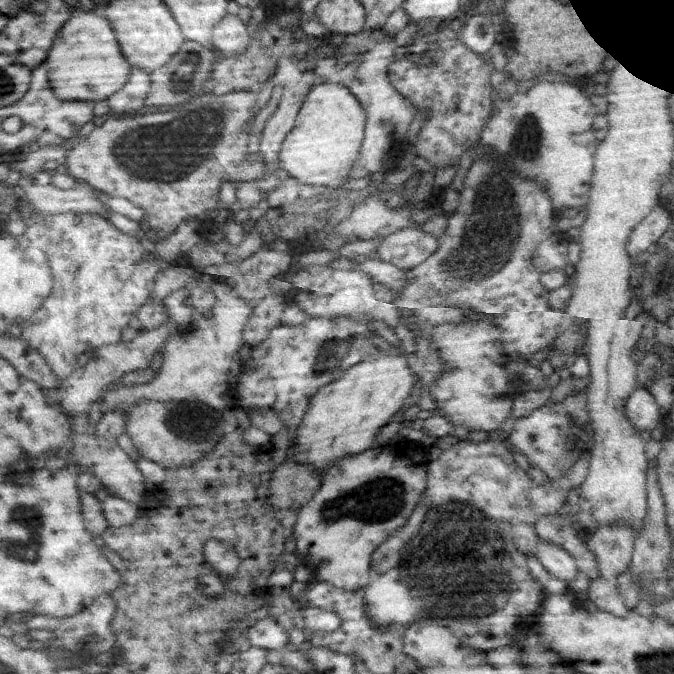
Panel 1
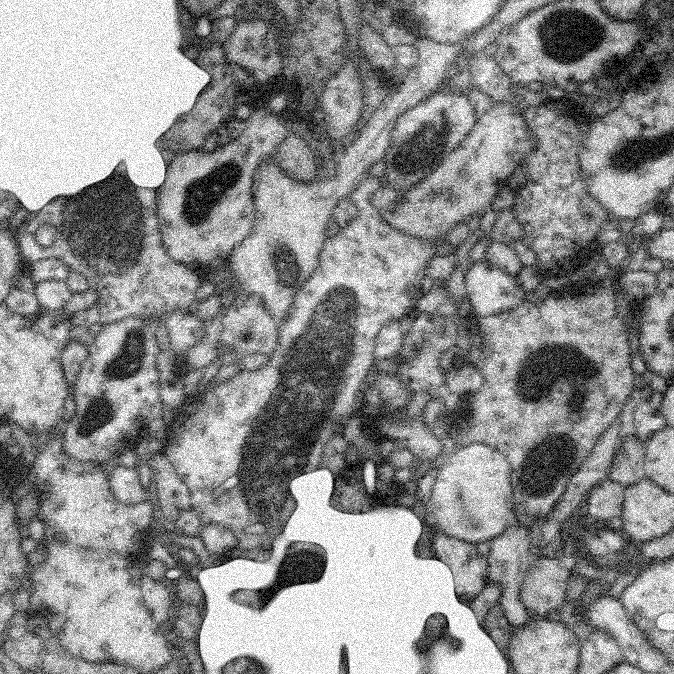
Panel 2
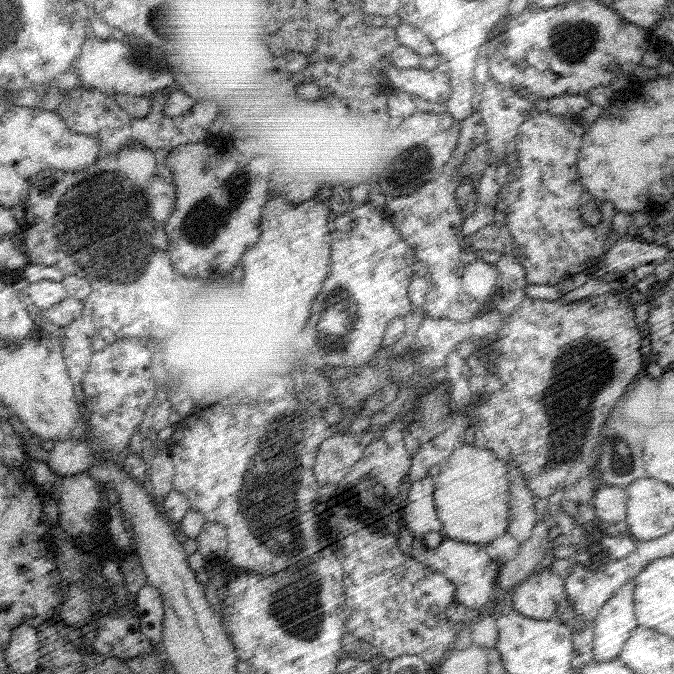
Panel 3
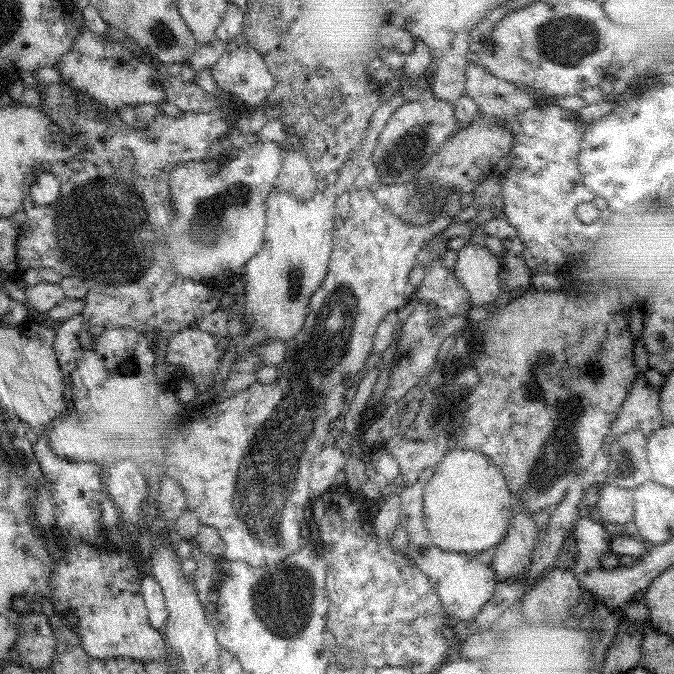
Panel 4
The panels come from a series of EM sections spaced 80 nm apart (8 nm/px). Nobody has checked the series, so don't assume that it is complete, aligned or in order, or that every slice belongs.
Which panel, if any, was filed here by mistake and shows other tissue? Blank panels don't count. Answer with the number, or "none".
none

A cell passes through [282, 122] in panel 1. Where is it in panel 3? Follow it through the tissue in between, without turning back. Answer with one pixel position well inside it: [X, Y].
[522, 503]

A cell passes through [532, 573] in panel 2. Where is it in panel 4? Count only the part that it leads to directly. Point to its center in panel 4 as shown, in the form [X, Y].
[551, 601]

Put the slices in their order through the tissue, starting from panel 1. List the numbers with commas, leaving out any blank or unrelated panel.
1, 3, 4, 2

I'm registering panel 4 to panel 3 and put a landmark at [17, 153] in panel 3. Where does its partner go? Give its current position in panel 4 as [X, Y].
[14, 155]

